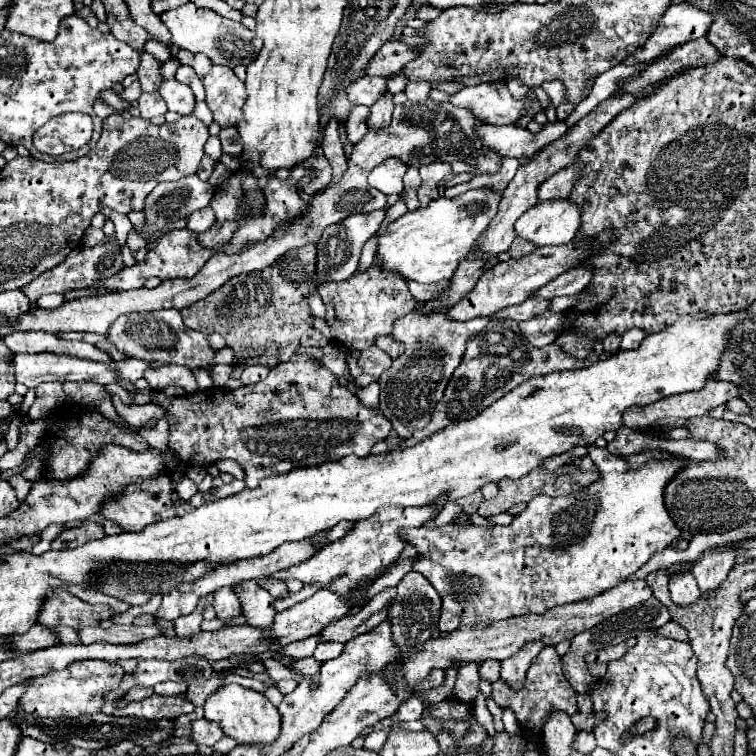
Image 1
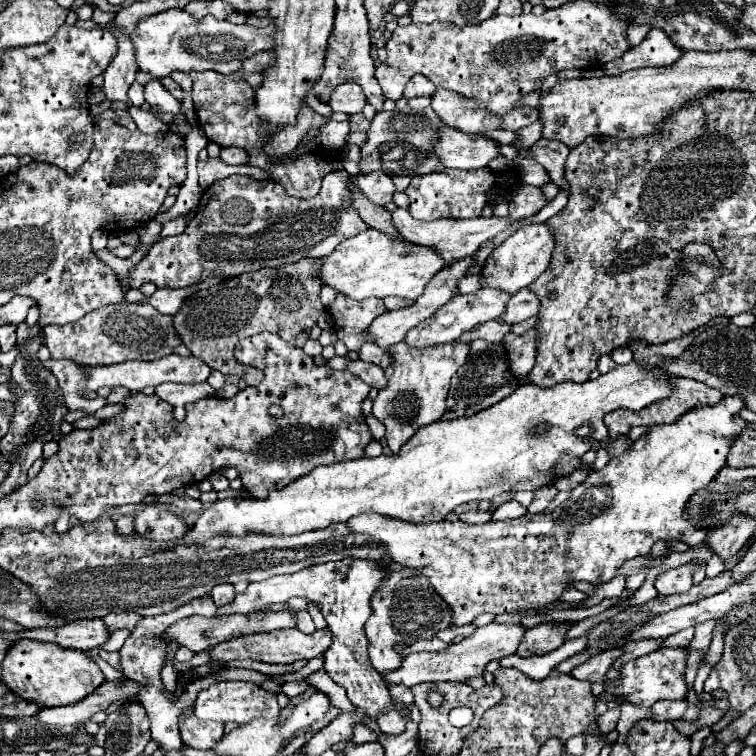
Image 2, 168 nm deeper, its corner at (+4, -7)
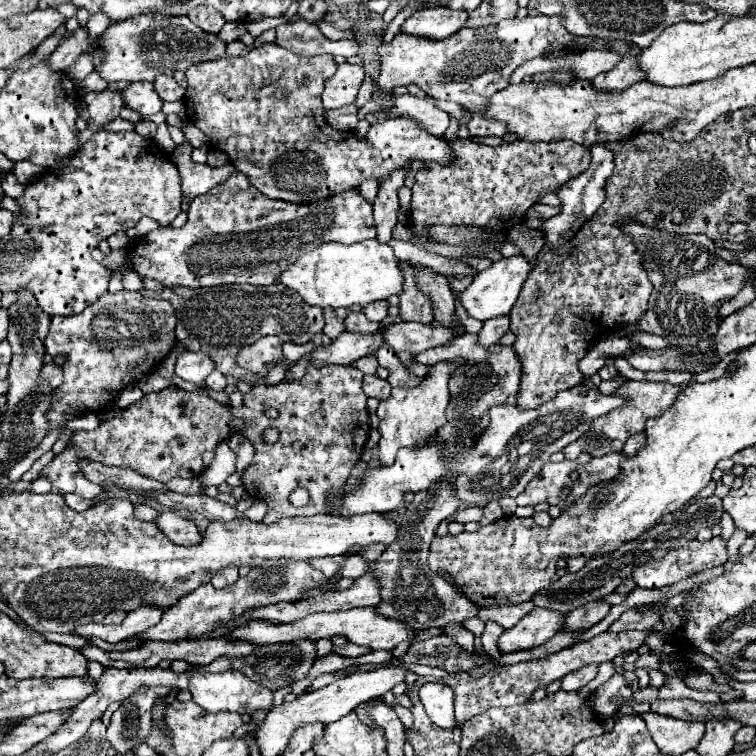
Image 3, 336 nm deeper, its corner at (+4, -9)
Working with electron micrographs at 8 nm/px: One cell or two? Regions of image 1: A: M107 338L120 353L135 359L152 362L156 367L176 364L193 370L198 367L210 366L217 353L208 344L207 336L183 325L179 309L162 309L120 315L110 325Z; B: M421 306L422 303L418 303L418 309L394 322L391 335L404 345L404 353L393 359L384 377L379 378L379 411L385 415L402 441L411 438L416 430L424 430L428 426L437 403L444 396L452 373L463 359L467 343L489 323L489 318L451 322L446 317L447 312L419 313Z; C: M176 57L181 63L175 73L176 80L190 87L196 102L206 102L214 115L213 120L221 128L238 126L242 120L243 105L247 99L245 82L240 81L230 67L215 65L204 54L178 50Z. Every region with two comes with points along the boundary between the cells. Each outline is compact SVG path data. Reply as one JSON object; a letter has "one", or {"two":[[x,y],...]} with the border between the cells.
{"A":"one","B":"one","C":{"two":[[181,64],[187,64],[199,79],[203,85],[205,100]]}}

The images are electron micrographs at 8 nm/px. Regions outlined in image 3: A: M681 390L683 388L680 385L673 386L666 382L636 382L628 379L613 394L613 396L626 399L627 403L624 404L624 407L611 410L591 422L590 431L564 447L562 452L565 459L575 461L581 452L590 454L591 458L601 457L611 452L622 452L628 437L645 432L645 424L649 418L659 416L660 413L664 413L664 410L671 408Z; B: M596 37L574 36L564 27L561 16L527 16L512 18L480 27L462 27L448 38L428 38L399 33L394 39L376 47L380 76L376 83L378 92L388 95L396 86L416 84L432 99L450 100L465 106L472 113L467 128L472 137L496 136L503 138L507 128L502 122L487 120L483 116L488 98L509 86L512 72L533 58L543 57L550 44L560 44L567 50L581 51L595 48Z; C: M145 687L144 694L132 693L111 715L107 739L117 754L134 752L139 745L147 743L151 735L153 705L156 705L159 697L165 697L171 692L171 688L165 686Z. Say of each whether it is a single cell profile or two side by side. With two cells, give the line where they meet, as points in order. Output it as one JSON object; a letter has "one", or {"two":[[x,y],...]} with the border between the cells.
{"A":"one","B":"one","C":"one"}

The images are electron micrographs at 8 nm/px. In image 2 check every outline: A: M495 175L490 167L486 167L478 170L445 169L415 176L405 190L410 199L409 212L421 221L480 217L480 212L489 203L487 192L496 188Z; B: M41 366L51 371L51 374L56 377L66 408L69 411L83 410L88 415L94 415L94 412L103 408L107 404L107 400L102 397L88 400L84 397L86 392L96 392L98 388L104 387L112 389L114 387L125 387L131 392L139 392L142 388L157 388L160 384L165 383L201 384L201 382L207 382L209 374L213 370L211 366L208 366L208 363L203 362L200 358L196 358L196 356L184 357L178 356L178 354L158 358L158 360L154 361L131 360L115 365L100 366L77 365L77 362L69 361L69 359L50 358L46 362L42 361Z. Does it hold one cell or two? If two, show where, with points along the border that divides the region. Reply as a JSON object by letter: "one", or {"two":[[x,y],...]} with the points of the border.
{"A":"one","B":"one"}

